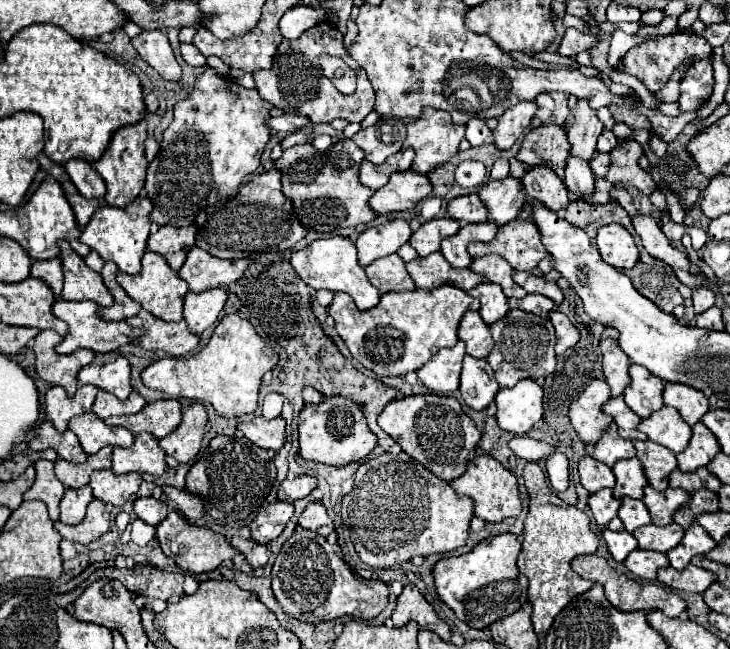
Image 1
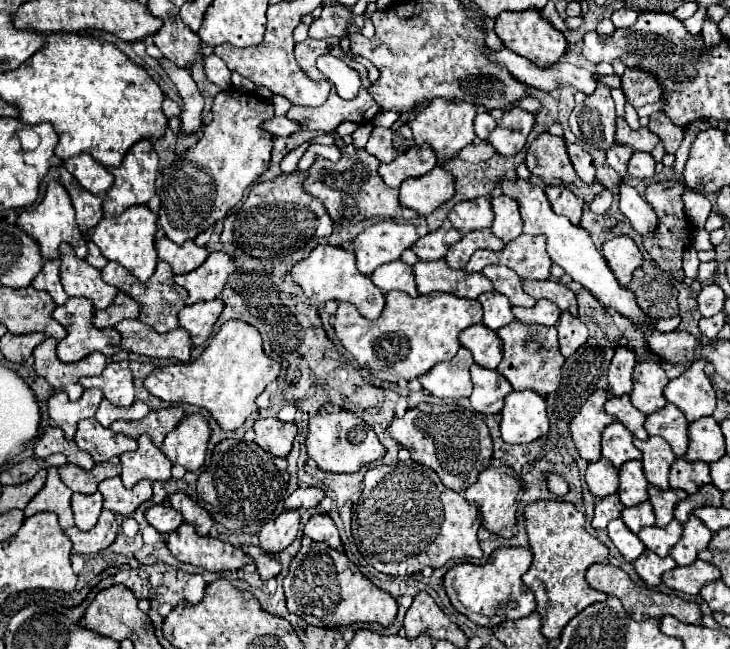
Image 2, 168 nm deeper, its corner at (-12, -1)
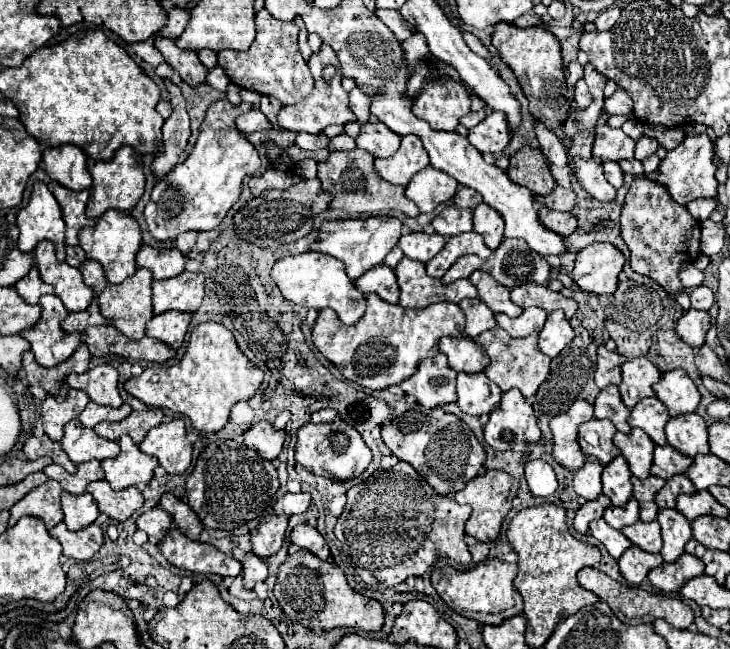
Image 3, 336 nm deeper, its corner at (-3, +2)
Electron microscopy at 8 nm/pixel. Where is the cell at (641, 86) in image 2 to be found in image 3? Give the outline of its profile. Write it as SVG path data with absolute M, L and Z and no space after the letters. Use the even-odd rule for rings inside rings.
M617 89L617 93L613 97L605 99L603 113L607 113L607 115L623 115L623 117L633 115L633 111L631 111L631 97L627 95L627 91L619 91Z

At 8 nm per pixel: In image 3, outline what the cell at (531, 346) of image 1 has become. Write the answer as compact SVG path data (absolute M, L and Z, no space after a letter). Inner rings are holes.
M495 327L491 331L485 331L483 335L479 335L479 339L475 339L477 345L481 345L487 355L491 357L491 363L485 369L485 375L501 387L501 391L507 389L519 389L523 397L533 397L537 387L547 379L549 373L549 363L551 359L547 359L539 349L537 349L537 333L531 333L523 339L511 339L501 327Z

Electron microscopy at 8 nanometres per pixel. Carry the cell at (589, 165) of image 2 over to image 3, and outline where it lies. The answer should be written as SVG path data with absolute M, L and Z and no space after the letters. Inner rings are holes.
M535 123L535 135L537 135L537 141L539 141L539 149L543 151L545 159L557 167L565 167L569 163L569 157L559 141L559 137L551 131L547 131L543 127L543 123Z

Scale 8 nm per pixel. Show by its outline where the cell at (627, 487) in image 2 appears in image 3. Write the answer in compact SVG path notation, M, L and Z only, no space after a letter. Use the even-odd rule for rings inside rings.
M623 455L615 457L609 465L603 467L603 495L607 495L611 499L611 505L621 505L627 503L631 499L633 493L633 485L631 485L631 471L627 467L627 461L623 459Z

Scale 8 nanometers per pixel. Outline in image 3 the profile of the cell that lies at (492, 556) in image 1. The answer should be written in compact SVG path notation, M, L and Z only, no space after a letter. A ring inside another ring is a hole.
M485 559L469 571L457 571L455 567L449 567L449 565L443 569L433 569L431 585L435 587L439 597L463 617L475 619L481 625L499 625L507 617L513 617L523 611L523 599L513 585L515 575L517 575L515 563Z

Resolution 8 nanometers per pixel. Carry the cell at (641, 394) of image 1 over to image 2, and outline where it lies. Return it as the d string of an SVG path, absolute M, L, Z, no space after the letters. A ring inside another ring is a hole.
M638 362L634 366L632 380L634 380L634 390L630 398L640 412L648 416L666 406L664 386L670 382L670 378L666 376L664 368L658 362Z

